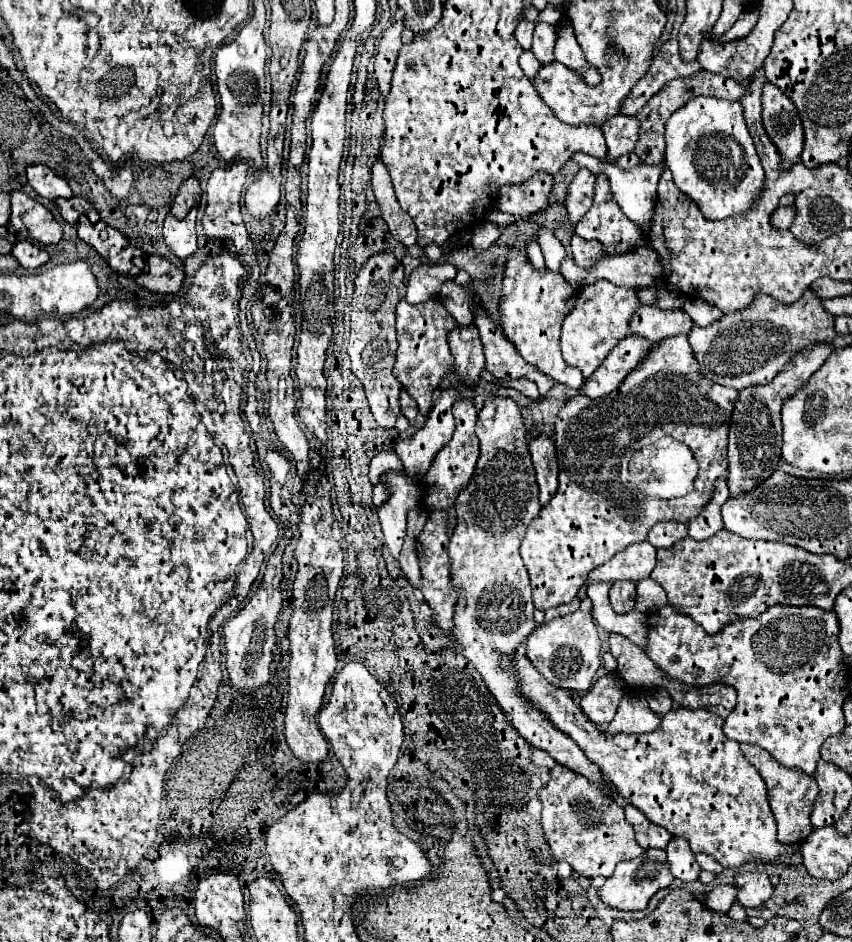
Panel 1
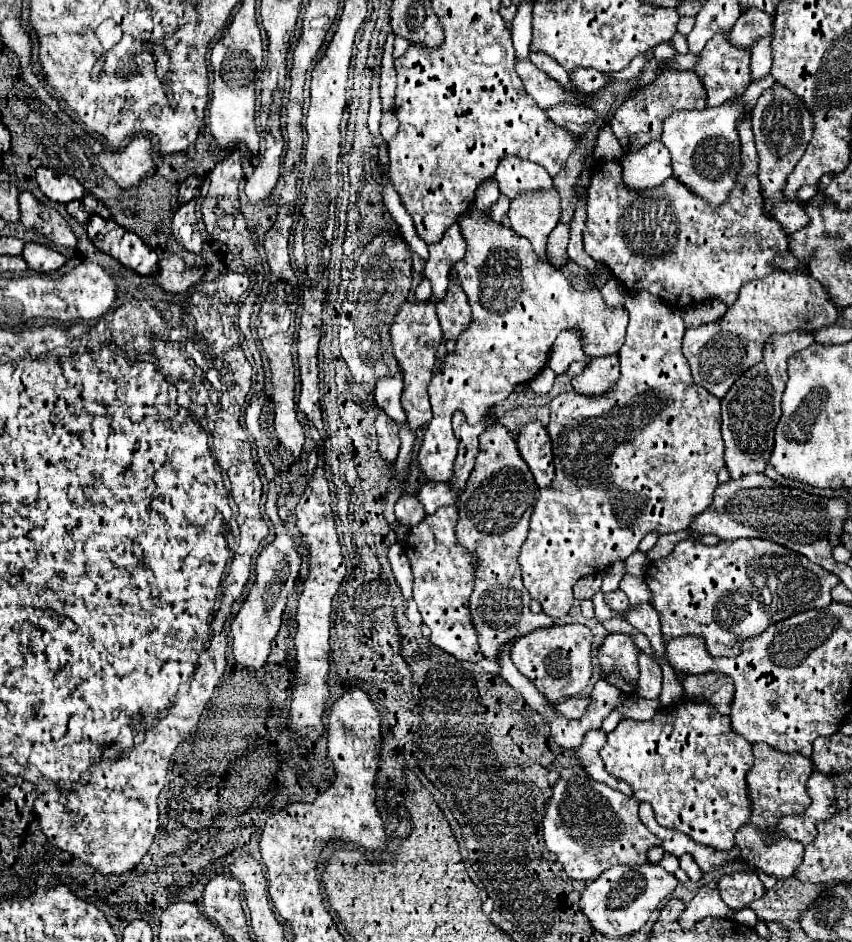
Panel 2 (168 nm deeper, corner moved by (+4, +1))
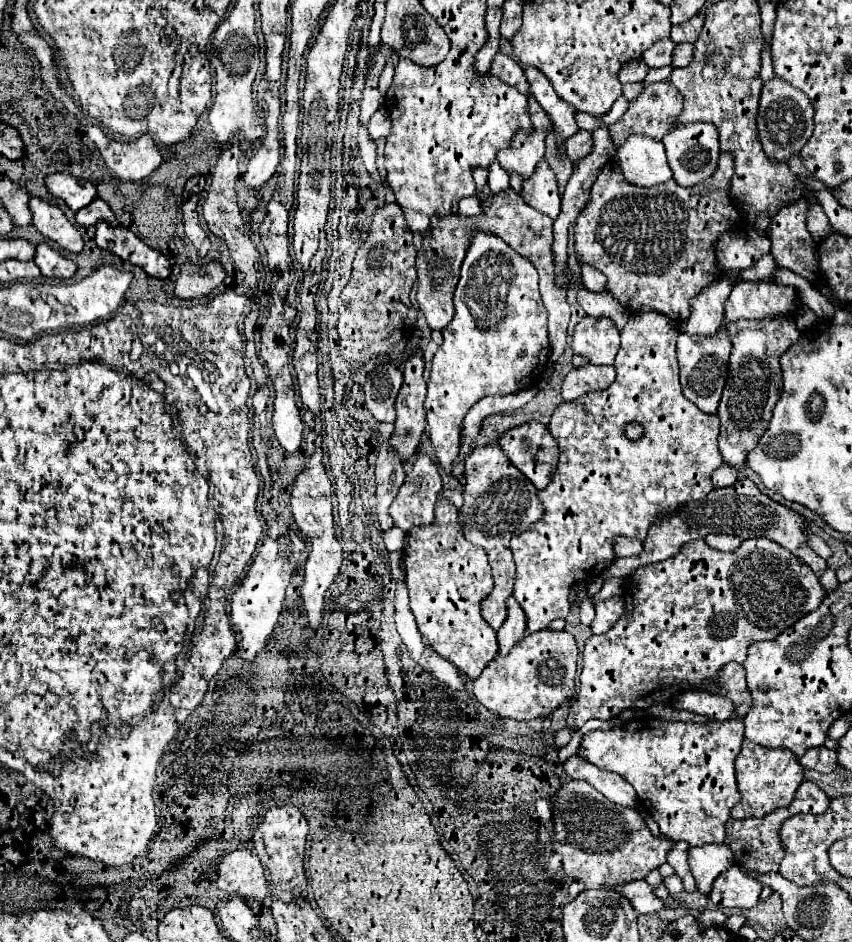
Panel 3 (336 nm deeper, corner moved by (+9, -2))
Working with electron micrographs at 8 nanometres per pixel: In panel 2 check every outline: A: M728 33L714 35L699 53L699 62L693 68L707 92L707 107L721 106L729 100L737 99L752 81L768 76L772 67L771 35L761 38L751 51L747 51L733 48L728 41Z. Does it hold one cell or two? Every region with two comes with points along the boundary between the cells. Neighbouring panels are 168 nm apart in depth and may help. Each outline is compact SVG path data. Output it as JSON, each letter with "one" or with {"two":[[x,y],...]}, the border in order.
{"A":{"two":[[751,51],[749,75],[753,80]]}}

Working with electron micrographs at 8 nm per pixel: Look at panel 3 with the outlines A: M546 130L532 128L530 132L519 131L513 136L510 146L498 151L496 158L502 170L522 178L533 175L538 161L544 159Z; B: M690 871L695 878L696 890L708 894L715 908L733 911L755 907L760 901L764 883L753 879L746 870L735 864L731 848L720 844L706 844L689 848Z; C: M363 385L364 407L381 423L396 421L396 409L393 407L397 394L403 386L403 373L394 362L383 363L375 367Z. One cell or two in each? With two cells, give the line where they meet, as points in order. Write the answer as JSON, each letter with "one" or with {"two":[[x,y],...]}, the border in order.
{"A":"one","B":{"two":[[734,864],[722,871],[714,879],[709,894]]},"C":"one"}

